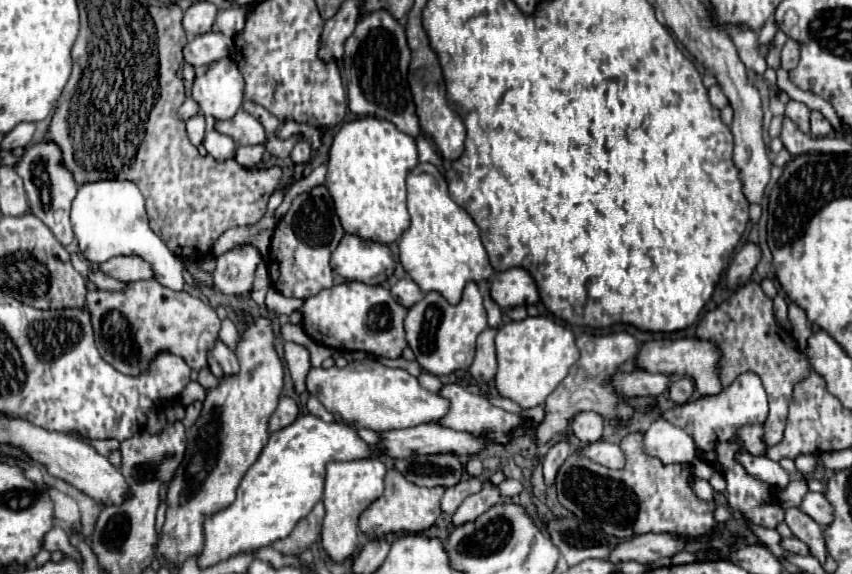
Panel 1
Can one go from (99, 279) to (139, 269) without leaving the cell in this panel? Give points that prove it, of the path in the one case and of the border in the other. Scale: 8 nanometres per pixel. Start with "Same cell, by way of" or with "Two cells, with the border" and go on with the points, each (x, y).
Two cells, with the border (98, 267), (100, 271), (103, 271), (105, 274), (108, 274), (109, 276), (112, 276), (113, 278), (120, 280), (121, 282), (124, 282), (126, 285)

